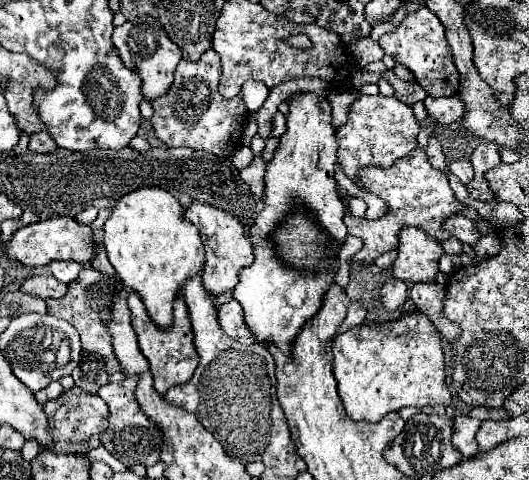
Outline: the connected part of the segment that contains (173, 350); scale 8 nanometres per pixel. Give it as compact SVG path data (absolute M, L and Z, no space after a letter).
M136 293L128 295L128 307L132 311L132 327L138 335L140 351L144 353L144 357L150 363L156 393L164 395L170 387L186 383L192 377L192 373L198 365L198 353L196 353L196 347L194 347L194 333L192 333L192 327L190 327L188 307L186 307L184 299L182 297L176 299L176 303L174 303L174 325L168 327L168 329L158 329L152 323L152 319L148 317L148 311L144 309L144 303L140 301L140 297Z

